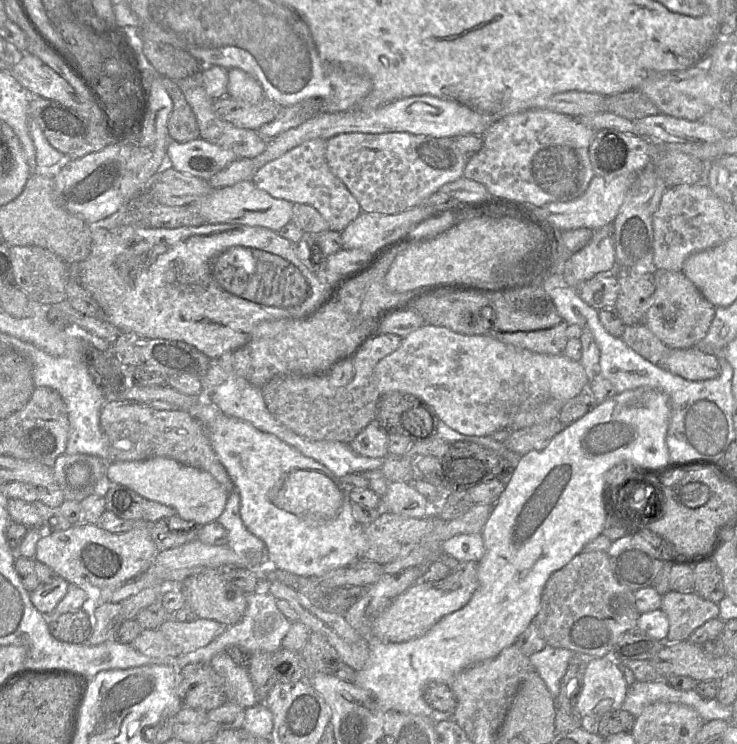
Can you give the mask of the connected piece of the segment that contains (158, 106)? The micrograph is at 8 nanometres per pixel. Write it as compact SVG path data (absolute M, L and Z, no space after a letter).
M156 73L155 81L148 91L148 110L136 137L125 142L110 141L102 150L73 159L66 163L55 178L58 203L68 212L79 216L90 225L96 225L118 211L131 198L139 195L152 176L166 165L166 148L170 142L168 120L173 109L171 96L163 85L163 76Z

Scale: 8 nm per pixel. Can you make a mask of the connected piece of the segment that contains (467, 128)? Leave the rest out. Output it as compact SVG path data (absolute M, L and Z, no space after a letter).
M440 101L439 109L442 112L433 111L434 116L438 117L439 121L439 126L434 127L434 133L437 137L482 135L497 120L492 115L477 112L455 101Z

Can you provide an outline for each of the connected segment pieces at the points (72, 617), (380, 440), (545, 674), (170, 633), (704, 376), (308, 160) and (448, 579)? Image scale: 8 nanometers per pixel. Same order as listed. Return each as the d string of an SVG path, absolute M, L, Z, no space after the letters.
M91 609L64 613L47 624L55 638L73 644L85 643L95 628Z
M374 420L348 445L358 455L369 458L385 458L389 454L388 437L388 432Z
M549 644L529 657L533 670L543 679L554 699L559 695L561 680L573 658L588 663L593 657Z
M171 617L159 630L179 647L181 654L188 654L209 645L225 628L225 625L209 619L198 618L193 622L180 622Z
M695 347L669 349L659 366L663 366L672 374L690 381L714 379L721 372L717 357L704 353Z
M322 138L306 141L266 163L251 181L274 198L312 206L327 221L330 231L342 232L362 211L356 198L329 168L325 156L326 145L327 140Z
M479 562L459 563L445 578L435 582L419 581L395 597L373 620L372 632L376 640L401 643L426 633L444 616L463 608L478 587Z

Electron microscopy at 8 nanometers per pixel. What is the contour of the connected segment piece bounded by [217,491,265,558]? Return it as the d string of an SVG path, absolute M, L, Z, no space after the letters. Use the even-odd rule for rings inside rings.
M237 491L229 494L224 511L217 519L227 531L227 545L237 554L265 555L264 542L247 530L240 517L240 496Z

